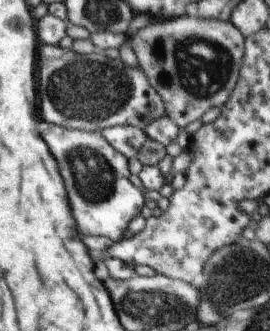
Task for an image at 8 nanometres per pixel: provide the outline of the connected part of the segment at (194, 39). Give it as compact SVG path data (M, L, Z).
M182 16L182 18L176 18L176 20L166 20L166 22L150 22L148 26L140 28L138 32L134 32L130 36L130 40L126 40L127 45L134 50L136 58L138 60L139 68L146 74L148 83L160 94L162 101L164 102L167 117L169 117L179 128L186 129L188 124L200 119L208 110L214 107L221 108L230 98L230 94L236 87L239 71L242 65L242 58L244 57L244 40L245 37L240 34L240 30L233 26L230 21L214 21L214 20L200 20L198 18L190 18L190 16Z

